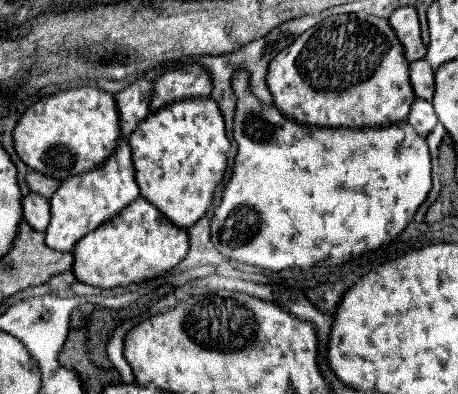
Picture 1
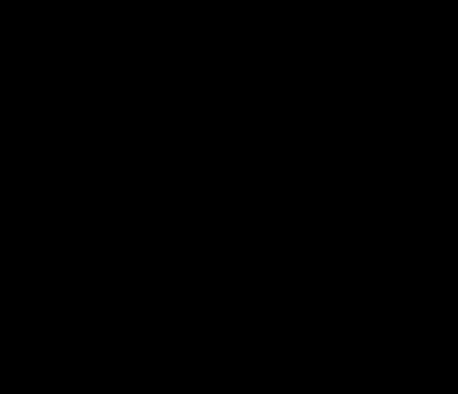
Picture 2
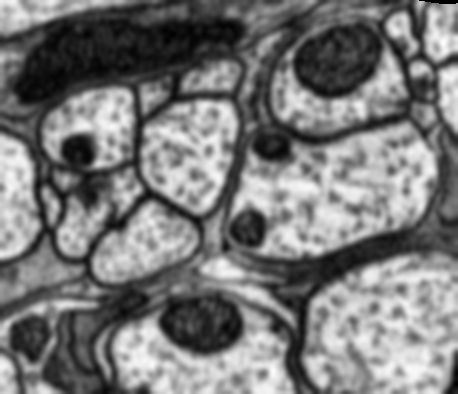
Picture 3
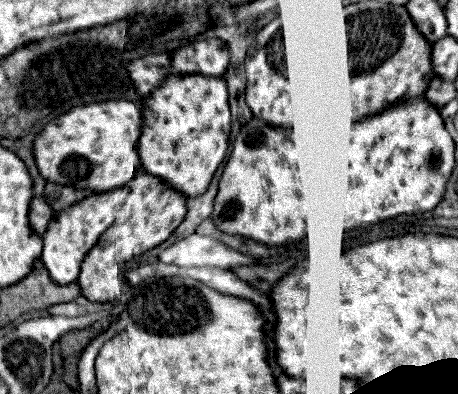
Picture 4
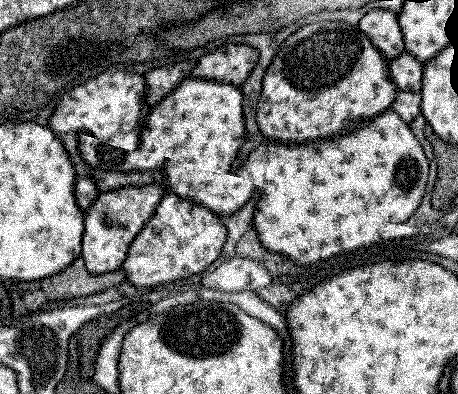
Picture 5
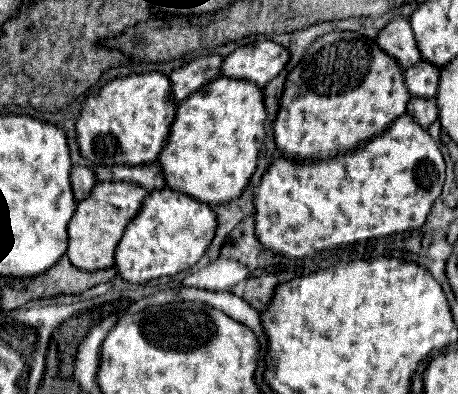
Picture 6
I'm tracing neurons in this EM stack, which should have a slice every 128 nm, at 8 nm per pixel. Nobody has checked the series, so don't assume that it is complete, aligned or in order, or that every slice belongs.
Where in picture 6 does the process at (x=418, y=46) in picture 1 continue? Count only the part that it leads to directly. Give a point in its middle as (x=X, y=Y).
(x=397, y=39)

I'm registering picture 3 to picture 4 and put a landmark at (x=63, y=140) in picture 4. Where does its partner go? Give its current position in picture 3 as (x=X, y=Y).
(x=77, y=121)

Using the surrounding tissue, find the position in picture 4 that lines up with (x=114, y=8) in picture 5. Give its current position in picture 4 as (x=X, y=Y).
(x=103, y=33)

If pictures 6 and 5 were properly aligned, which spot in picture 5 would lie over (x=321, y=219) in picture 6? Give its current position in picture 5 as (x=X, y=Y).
(x=336, y=224)

